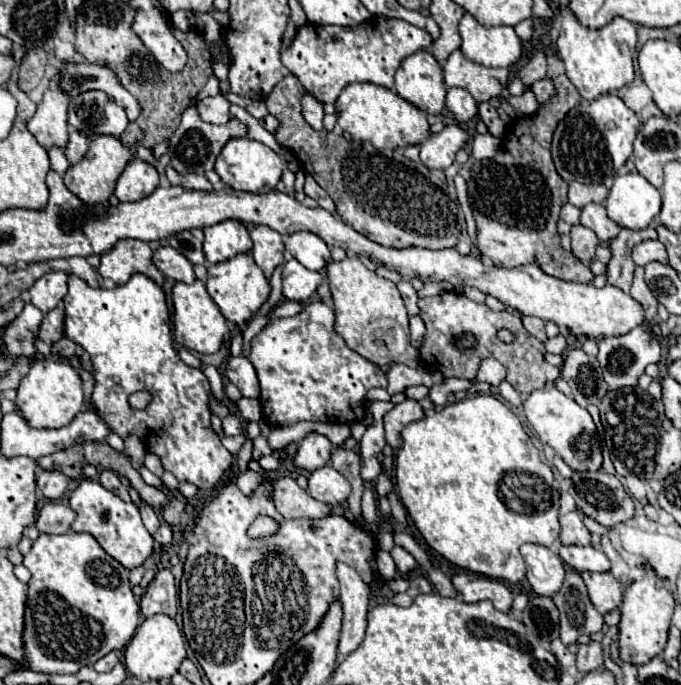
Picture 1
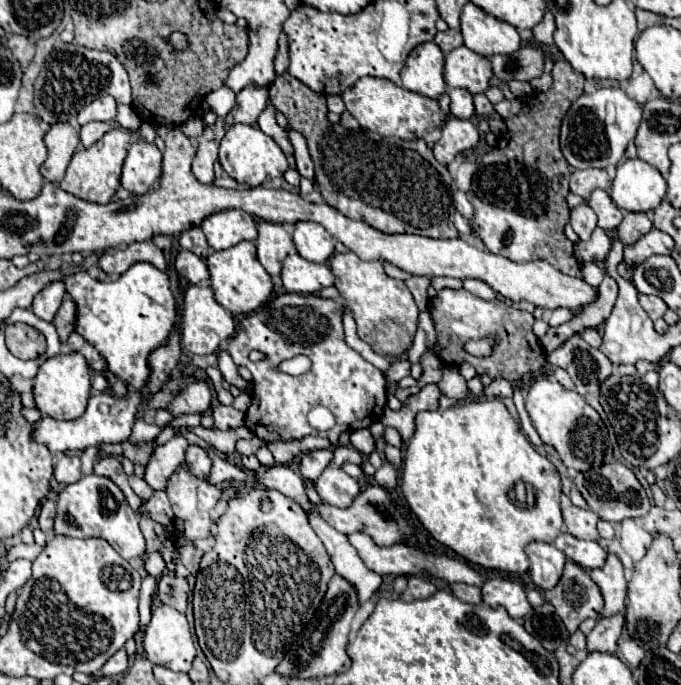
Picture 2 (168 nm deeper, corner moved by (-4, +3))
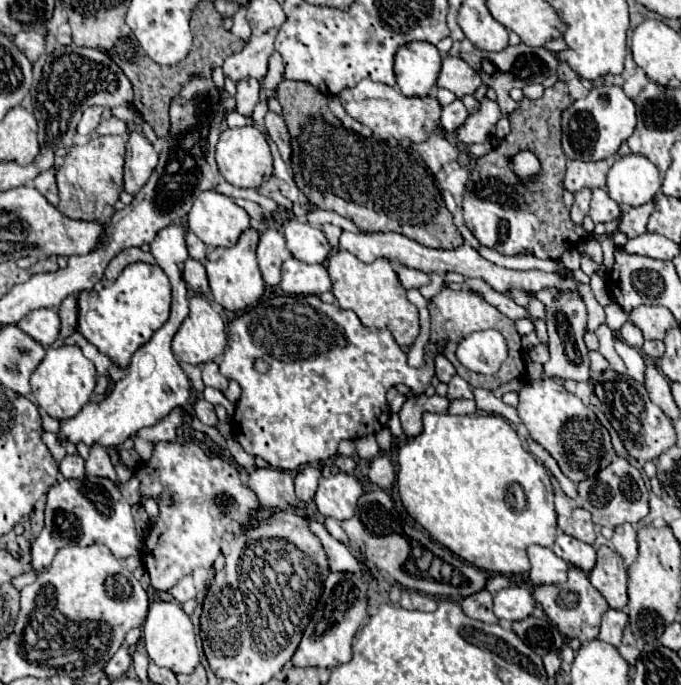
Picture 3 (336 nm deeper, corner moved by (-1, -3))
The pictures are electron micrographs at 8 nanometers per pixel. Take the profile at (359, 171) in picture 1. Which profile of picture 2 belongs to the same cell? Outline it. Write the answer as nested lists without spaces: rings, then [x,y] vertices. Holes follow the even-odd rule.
[[[290,73],[278,75],[270,85],[268,93],[270,93],[270,103],[276,107],[276,111],[282,111],[286,115],[290,129],[296,129],[306,139],[310,157],[316,167],[316,185],[330,207],[338,209],[340,213],[344,213],[354,221],[364,221],[374,229],[380,229],[382,233],[414,233],[436,239],[458,237],[458,231],[454,227],[456,209],[452,205],[450,193],[448,189],[444,189],[438,171],[428,161],[424,161],[416,151],[402,149],[394,141],[382,139],[380,135],[374,135],[370,131],[352,131],[352,129],[344,129],[342,125],[332,125],[326,119],[328,109],[324,95],[310,91]]]

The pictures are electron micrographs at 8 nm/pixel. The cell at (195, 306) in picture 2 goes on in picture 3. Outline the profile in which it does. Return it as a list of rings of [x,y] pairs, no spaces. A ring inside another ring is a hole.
[[[191,295],[189,297],[189,307],[191,307],[191,313],[183,321],[183,325],[179,327],[179,331],[175,333],[173,343],[171,343],[171,351],[173,351],[173,355],[177,359],[181,359],[185,363],[201,365],[201,363],[217,359],[223,353],[223,349],[227,345],[225,323],[223,323],[219,311],[213,307],[213,303],[209,299],[205,299],[203,295]]]

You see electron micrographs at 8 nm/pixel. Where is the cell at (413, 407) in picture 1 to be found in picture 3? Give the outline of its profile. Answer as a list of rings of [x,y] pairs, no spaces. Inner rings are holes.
[[[413,395],[409,397],[401,411],[399,411],[399,419],[403,425],[403,431],[407,437],[417,437],[423,431],[423,423],[421,423],[421,415],[425,411],[431,413],[445,413],[449,407],[449,399],[447,397],[427,397],[427,395]]]

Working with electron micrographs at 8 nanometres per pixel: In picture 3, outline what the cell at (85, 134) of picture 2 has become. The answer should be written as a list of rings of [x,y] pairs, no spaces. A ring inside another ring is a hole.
[[[111,117],[111,119],[105,119],[105,121],[99,123],[97,133],[99,135],[125,135],[127,133],[127,123],[123,119]]]

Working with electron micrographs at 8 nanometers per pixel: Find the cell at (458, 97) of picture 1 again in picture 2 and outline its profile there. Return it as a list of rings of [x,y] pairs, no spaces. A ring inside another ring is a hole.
[[[452,89],[450,93],[450,111],[458,117],[458,119],[470,119],[474,115],[474,99],[468,93],[468,89]]]

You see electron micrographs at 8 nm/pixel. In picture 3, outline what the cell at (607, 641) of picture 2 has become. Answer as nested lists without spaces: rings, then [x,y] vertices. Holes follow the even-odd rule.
[[[619,609],[605,611],[603,623],[601,623],[601,631],[599,631],[599,639],[617,647],[621,643],[625,625],[627,625],[627,613],[623,613]]]

